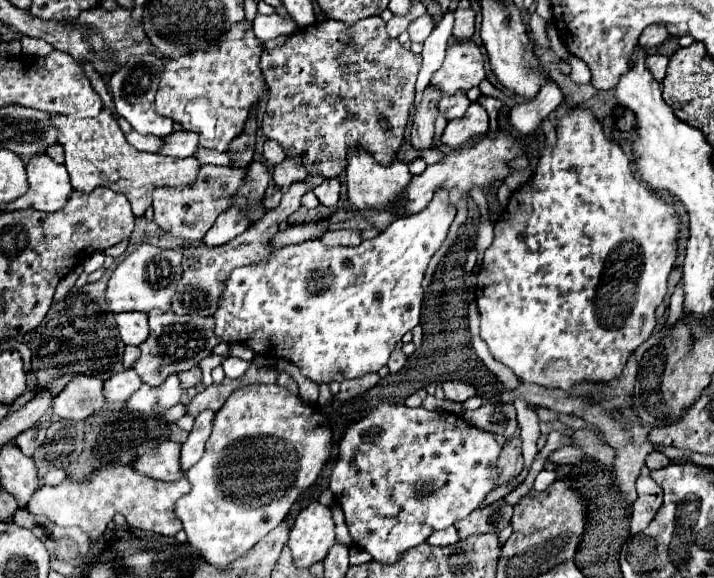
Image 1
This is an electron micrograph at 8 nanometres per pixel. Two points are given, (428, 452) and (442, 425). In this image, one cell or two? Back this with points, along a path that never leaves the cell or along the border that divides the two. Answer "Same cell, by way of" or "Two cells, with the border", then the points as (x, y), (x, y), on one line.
Same cell, by way of (436, 437)

